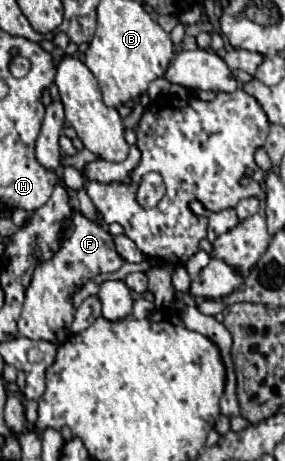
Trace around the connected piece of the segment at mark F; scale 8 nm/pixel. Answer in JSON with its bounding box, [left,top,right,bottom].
[18,210,124,340]

